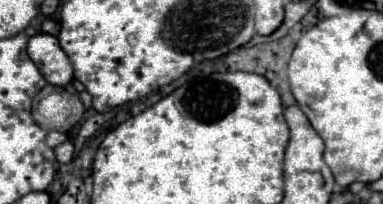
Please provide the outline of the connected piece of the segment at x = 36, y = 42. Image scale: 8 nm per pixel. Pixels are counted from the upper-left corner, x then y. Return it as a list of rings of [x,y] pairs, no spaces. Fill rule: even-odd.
[[[36,34],[28,42],[28,56],[34,60],[46,82],[54,86],[66,86],[72,80],[72,64],[60,42],[52,34]]]

